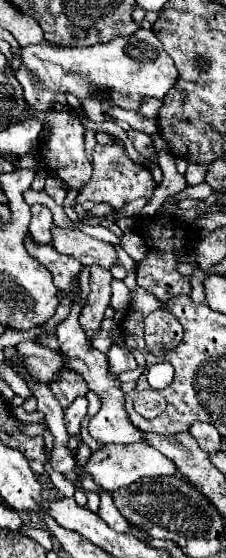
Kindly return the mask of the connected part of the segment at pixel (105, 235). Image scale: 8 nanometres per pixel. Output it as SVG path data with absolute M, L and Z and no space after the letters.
M73 222L73 226L75 226L75 228L78 228L85 234L93 236L101 241L110 243L113 246L121 246L120 239L110 230L101 225L88 226L82 224L81 222Z

